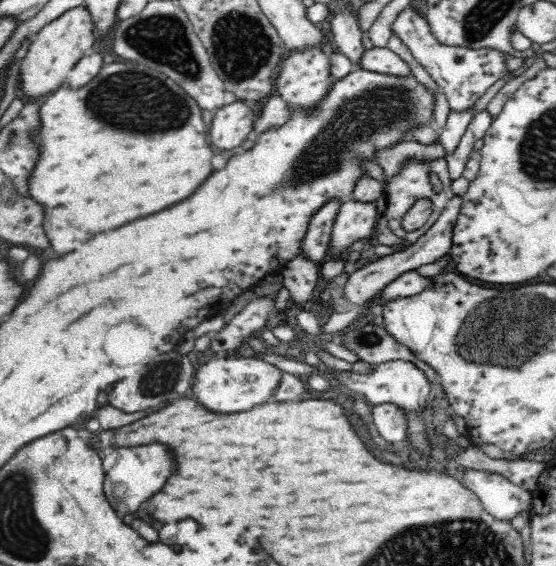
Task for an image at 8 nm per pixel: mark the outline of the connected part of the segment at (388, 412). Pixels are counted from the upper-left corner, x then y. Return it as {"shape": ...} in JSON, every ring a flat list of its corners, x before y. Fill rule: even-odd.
{"shape":[[391,403,370,406,373,423,381,438,392,445,406,440,406,416]]}

